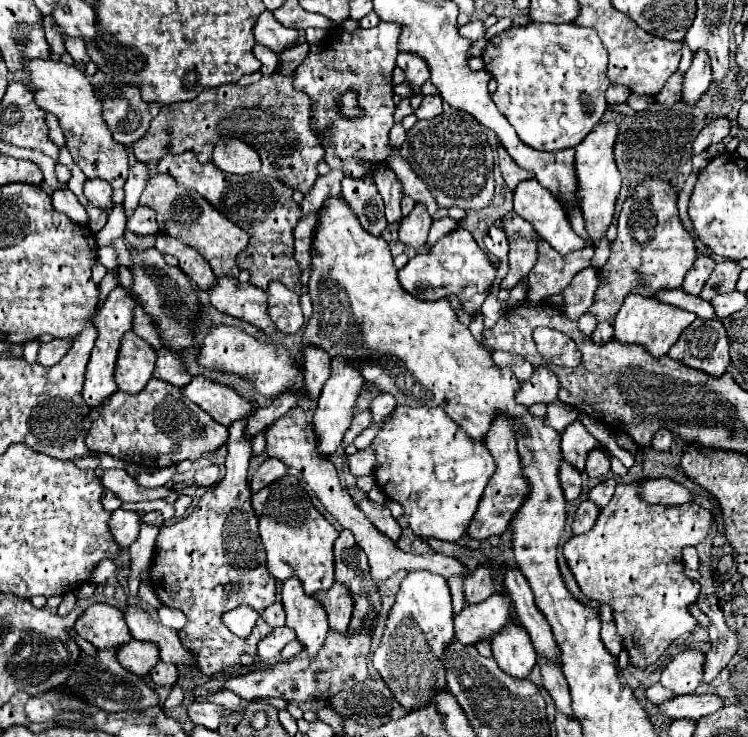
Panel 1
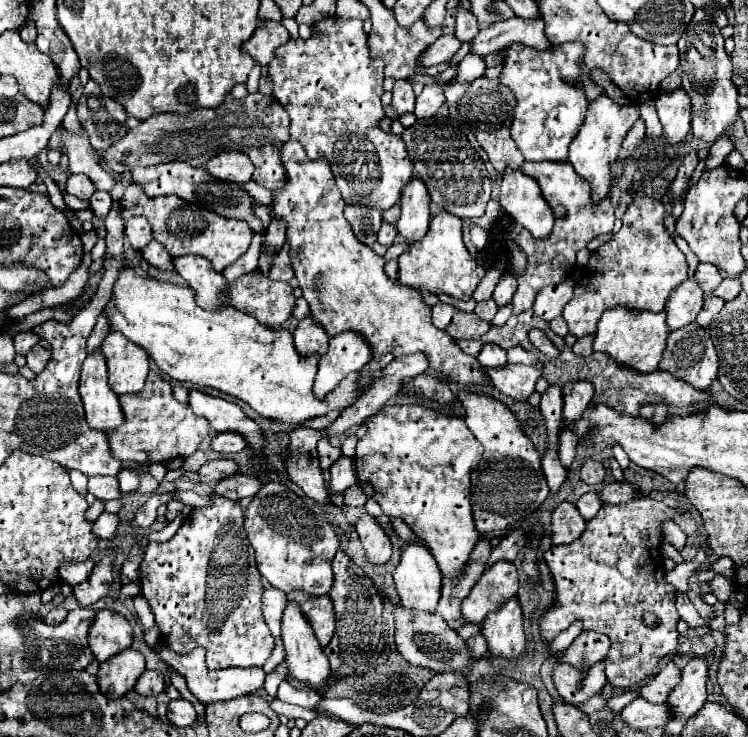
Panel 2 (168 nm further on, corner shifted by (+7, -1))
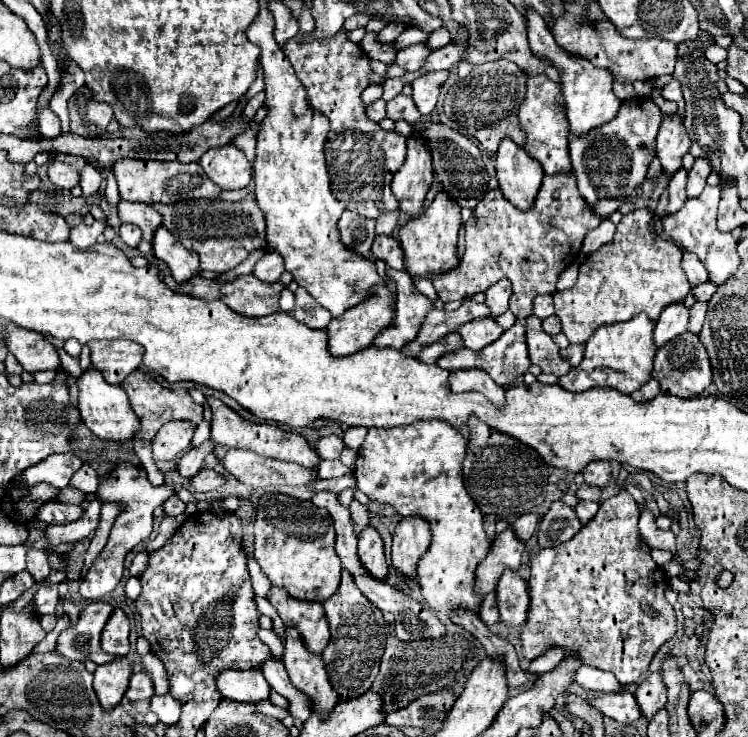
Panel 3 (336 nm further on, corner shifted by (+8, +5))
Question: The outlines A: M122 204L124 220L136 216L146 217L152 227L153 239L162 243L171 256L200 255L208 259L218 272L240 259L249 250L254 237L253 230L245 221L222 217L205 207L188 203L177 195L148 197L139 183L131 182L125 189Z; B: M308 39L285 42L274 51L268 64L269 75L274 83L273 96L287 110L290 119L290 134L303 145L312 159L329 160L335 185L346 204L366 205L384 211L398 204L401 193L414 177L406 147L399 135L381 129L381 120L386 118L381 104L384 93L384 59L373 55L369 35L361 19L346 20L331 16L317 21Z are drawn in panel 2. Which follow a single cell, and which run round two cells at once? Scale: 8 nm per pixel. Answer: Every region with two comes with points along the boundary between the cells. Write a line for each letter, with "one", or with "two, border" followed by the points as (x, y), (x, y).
A: one
B: one

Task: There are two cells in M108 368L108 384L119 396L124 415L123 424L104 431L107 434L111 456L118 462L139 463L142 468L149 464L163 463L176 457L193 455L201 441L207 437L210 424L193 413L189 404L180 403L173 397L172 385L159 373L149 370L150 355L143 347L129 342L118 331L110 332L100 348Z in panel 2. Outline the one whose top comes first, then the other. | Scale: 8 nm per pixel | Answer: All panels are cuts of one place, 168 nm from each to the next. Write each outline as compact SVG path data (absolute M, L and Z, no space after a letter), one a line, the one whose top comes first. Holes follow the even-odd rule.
M118 331L110 332L100 348L108 368L108 384L116 395L138 393L149 373L150 355Z
M153 370L147 374L143 389L138 393L119 396L119 404L124 415L123 424L104 431L111 456L118 462L135 462L146 468L149 464L166 464L176 457L189 457L198 450L209 433L210 424L205 418L195 415L189 404L177 401L170 382Z

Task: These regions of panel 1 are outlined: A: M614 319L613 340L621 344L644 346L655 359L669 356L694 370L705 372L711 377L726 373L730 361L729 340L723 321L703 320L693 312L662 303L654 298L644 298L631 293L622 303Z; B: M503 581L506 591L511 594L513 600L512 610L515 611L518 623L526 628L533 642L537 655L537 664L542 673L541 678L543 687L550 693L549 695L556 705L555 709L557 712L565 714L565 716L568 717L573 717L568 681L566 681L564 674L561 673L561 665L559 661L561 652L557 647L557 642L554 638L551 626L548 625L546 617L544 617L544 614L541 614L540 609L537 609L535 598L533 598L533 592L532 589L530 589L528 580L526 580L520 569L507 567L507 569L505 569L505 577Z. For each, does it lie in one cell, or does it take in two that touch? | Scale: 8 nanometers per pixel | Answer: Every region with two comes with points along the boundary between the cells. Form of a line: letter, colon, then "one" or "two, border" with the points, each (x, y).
A: two, border (697, 317), (679, 334), (676, 341), (667, 350), (667, 355)
B: two, border (537, 657), (542, 656), (552, 660), (560, 667)

